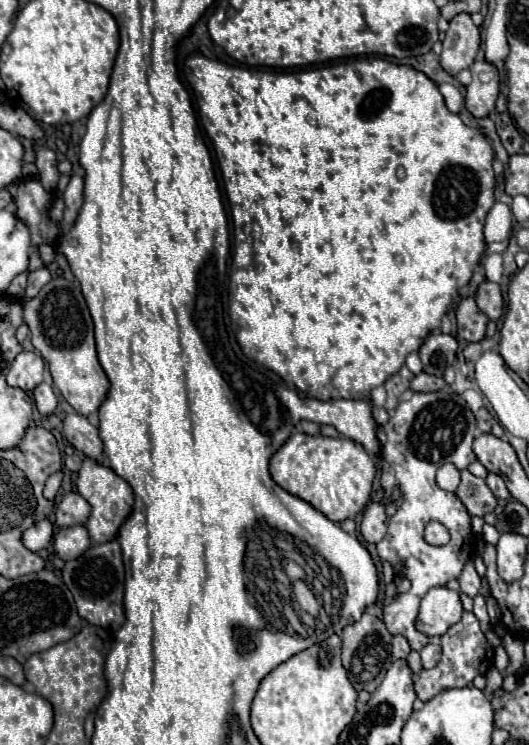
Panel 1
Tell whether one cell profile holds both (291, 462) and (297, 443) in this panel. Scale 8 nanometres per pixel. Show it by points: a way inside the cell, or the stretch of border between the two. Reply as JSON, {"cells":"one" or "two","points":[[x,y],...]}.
{"cells":"one","points":[[284,454]]}

